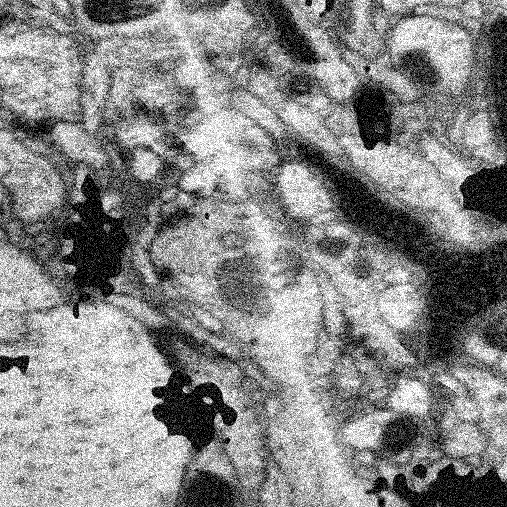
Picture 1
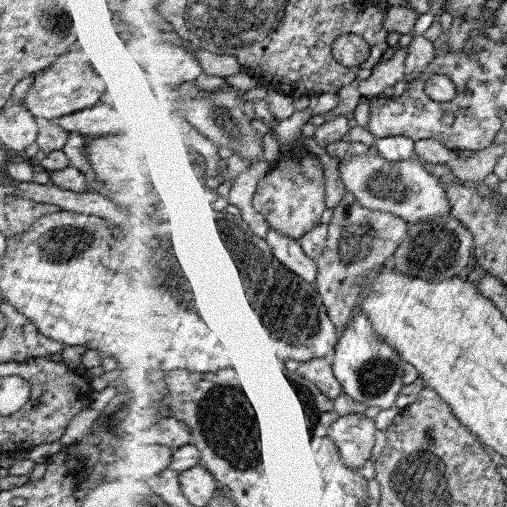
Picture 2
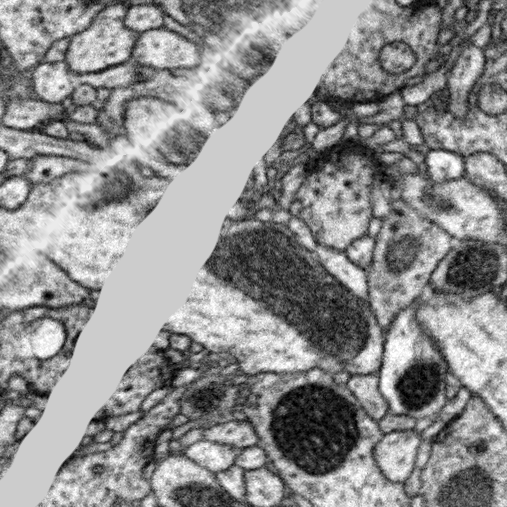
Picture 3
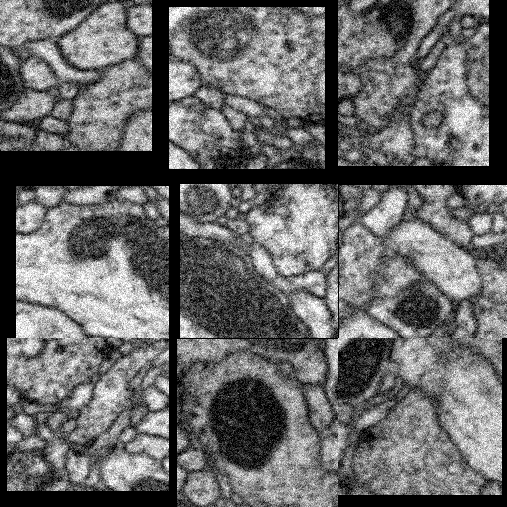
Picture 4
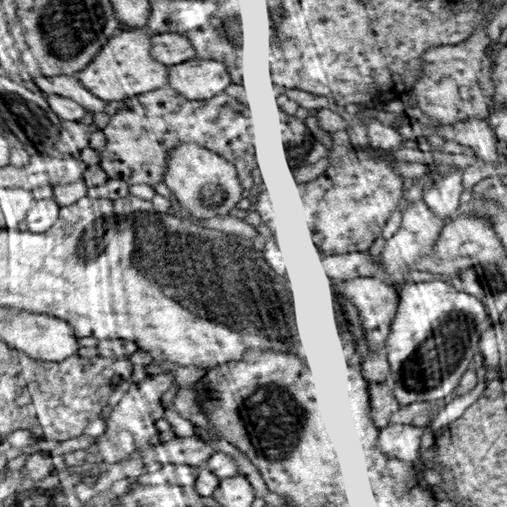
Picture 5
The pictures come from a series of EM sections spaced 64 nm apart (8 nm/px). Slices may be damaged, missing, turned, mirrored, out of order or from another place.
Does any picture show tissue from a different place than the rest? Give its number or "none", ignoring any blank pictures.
1

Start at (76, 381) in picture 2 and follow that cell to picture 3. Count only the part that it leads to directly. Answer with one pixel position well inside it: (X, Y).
(139, 371)

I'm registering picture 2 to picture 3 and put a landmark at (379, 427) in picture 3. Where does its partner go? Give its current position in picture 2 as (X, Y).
(336, 409)

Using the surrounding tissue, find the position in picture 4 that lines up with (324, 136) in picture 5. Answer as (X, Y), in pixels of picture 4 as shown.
(266, 147)

